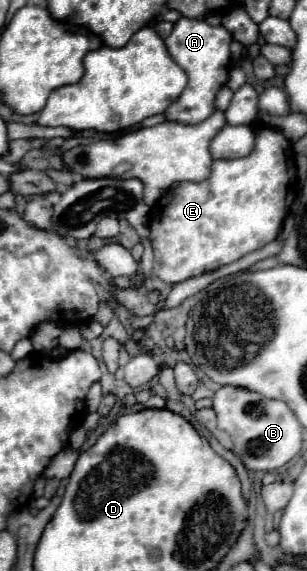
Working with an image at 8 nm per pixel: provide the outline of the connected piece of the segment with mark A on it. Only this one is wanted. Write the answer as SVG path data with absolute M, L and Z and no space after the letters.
M185 16L175 22L171 36L165 38L165 46L171 58L185 70L189 82L187 82L187 88L181 92L181 96L165 110L167 120L179 122L179 124L197 124L215 112L215 96L229 78L231 42L233 38L223 26L211 26L205 20L195 20Z

